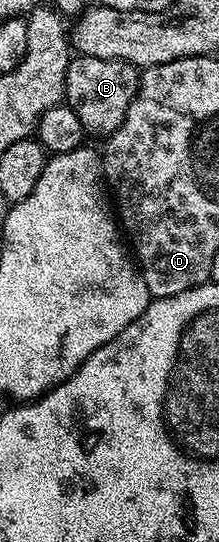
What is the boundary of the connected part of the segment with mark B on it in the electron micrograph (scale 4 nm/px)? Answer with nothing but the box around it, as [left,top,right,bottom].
[64,54,140,136]

